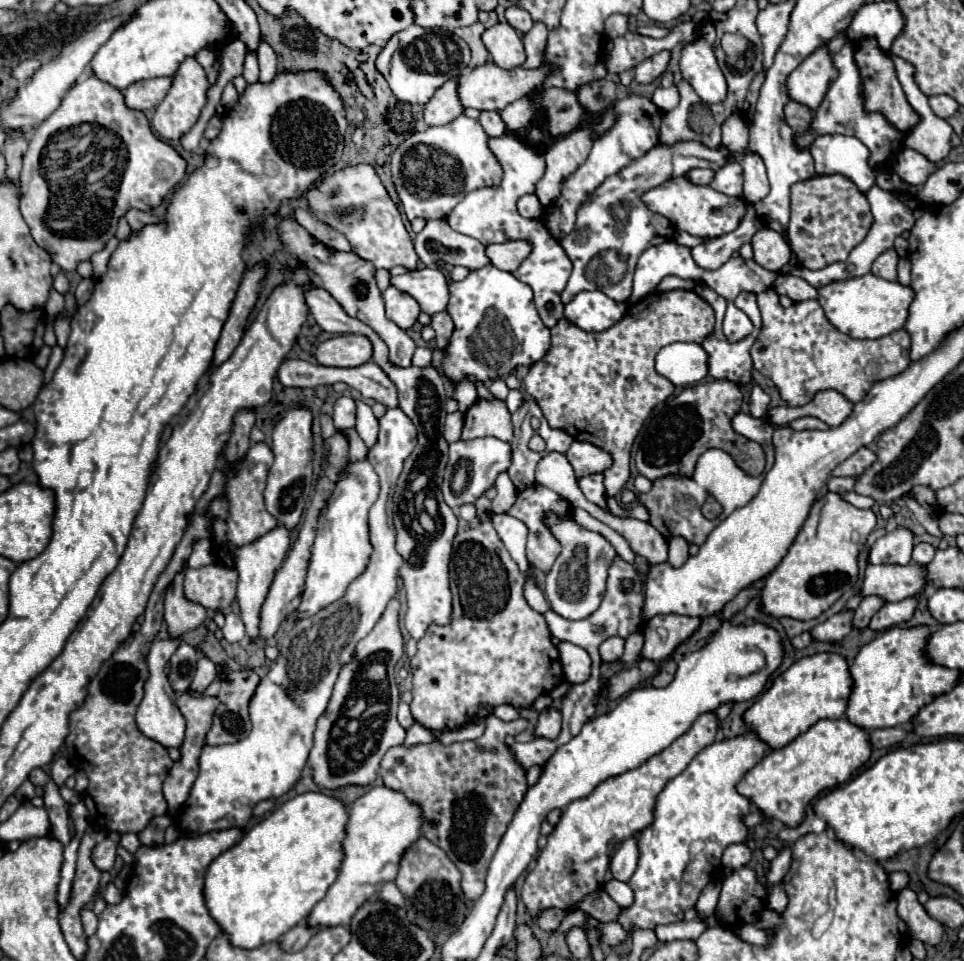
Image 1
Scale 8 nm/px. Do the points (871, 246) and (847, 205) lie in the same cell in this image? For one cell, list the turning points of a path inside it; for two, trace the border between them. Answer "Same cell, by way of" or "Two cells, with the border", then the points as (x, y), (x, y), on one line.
Two cells, with the border (798, 265), (813, 270), (823, 269), (832, 263), (845, 261), (852, 252), (852, 249), (862, 243), (870, 227), (873, 225), (873, 215), (864, 193)

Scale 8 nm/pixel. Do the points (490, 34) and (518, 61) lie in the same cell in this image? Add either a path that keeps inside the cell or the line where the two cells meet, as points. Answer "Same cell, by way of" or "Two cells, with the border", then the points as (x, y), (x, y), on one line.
Same cell, by way of (500, 40)

